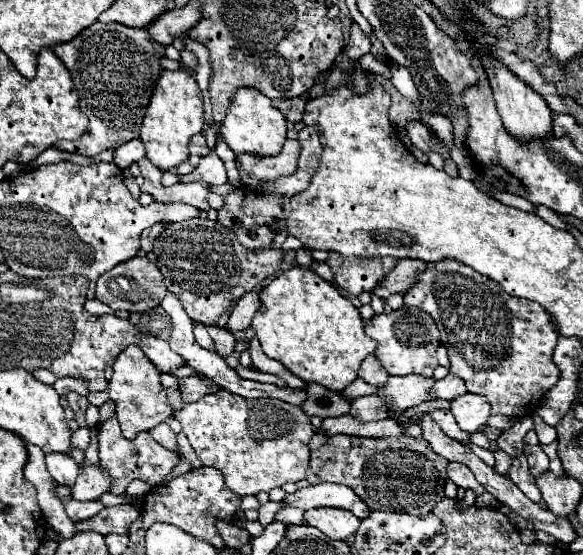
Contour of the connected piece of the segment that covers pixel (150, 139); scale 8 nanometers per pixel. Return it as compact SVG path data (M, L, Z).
M168 71L160 73L154 95L150 99L142 129L140 141L146 145L146 157L158 169L172 169L178 163L188 159L188 141L192 135L200 133L204 127L204 111L202 111L202 91L196 85L196 79L186 71Z

